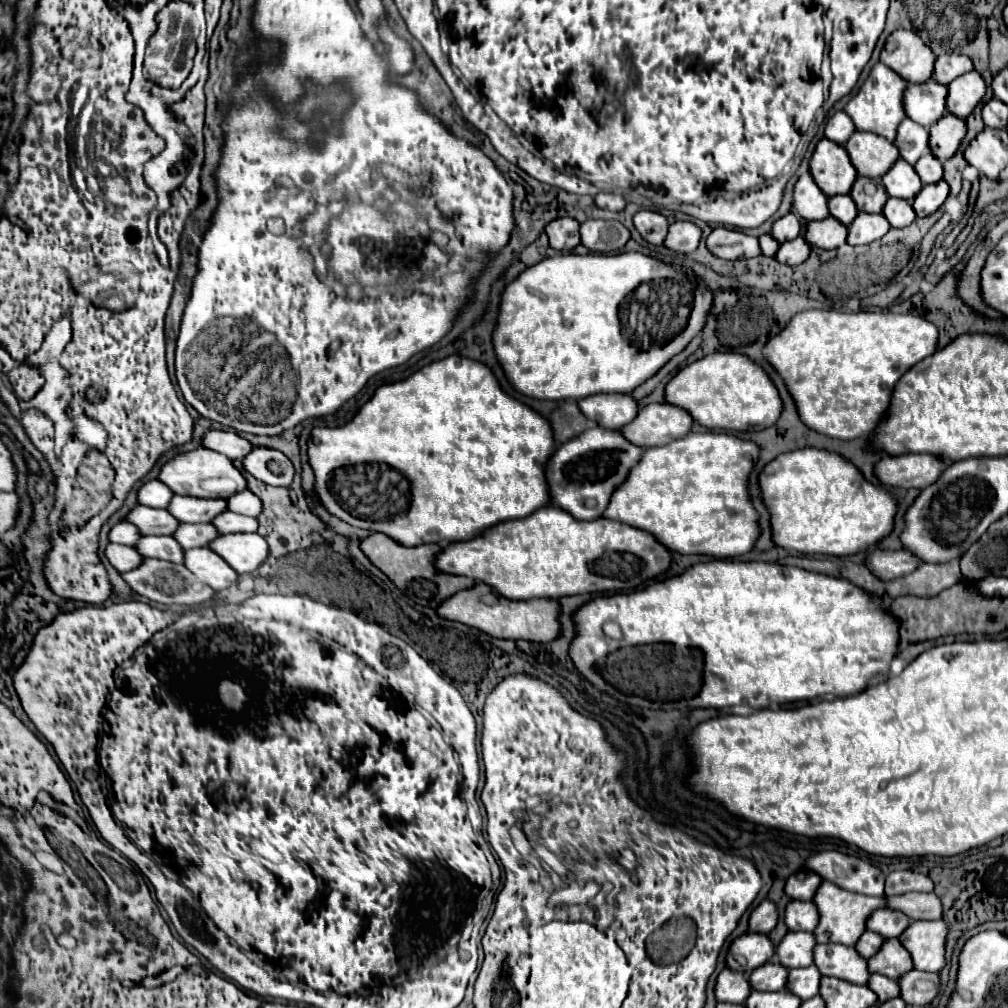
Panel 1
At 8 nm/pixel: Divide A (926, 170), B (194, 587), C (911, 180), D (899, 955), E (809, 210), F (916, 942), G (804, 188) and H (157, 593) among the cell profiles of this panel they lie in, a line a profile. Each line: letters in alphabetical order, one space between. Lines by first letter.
A
B H
C
D
E G
F

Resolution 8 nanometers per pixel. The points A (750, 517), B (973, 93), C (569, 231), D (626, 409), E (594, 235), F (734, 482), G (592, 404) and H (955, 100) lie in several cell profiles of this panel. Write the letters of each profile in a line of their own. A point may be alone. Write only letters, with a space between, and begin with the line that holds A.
A F
B H
C
D G
E

